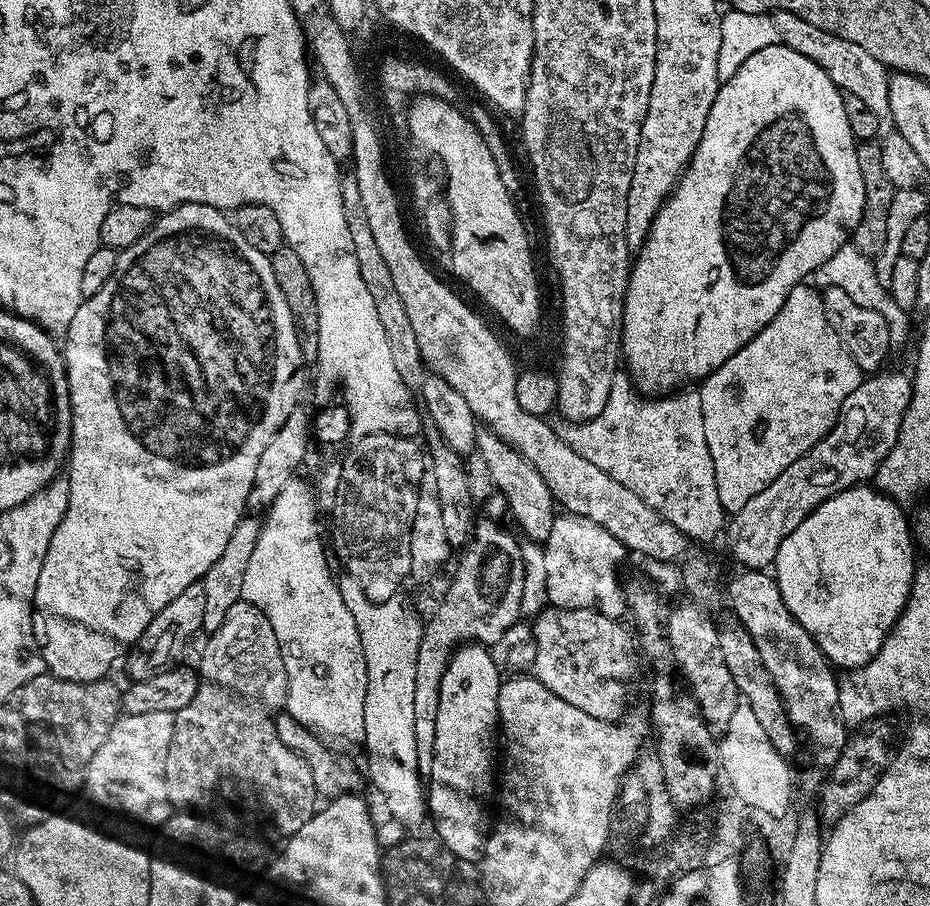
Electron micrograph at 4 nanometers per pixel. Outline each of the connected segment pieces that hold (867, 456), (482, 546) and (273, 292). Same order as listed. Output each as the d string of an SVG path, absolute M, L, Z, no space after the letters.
M887 368L875 374L865 375L854 394L850 394L850 398L842 402L842 410L829 432L814 447L806 450L802 458L790 462L790 466L786 466L786 470L782 470L782 474L778 474L778 478L774 478L774 482L770 482L770 486L762 490L762 494L754 494L754 498L750 498L750 502L746 502L746 506L742 506L742 510L738 510L727 521L726 536L728 532L728 540L732 543L732 556L740 563L737 565L748 570L767 569L775 561L778 546L782 546L786 534L798 530L798 526L815 508L822 506L822 502L826 502L839 492L844 492L847 488L867 485L875 477L876 471L880 469L890 450L894 450L902 418L906 414L914 391L911 371Z
M492 520L475 521L471 539L459 553L456 573L444 592L444 601L432 617L427 617L414 673L414 746L418 752L420 776L431 777L434 738L438 735L438 698L442 674L448 659L461 644L491 646L521 619L524 563L521 541Z
M179 204L177 208L169 208L163 214L157 215L153 219L148 232L142 234L142 238L138 238L138 242L134 242L134 246L123 249L117 255L116 269L114 274L110 274L110 282L106 282L106 286L102 286L102 290L98 290L98 294L80 301L78 314L74 314L74 322L70 322L68 334L63 337L64 369L68 372L68 389L70 390L70 406L72 407L72 446L68 450L66 461L66 472L68 468L66 479L70 486L70 506L66 506L66 514L62 518L62 522L58 522L58 530L54 530L54 538L50 538L50 550L46 550L46 558L42 562L42 574L38 574L38 586L36 587L34 601L34 612L38 617L39 631L42 633L38 643L40 652L44 655L45 669L51 675L63 680L87 682L101 679L102 674L107 673L104 671L107 670L108 664L114 663L116 656L121 655L120 657L123 657L126 650L131 649L135 640L139 638L141 632L146 630L146 626L150 622L154 622L157 611L170 606L170 602L174 598L178 598L178 594L182 590L186 590L188 584L197 583L198 578L204 577L206 570L210 570L210 566L213 566L214 562L218 562L218 558L221 557L226 544L230 541L230 536L234 534L235 527L238 526L238 522L249 507L248 495L254 482L254 472L258 468L258 458L266 450L270 440L278 434L279 428L286 422L291 412L301 403L300 391L304 388L306 361L296 337L296 321L292 318L292 311L286 302L286 298L282 298L282 290L278 290L278 278L274 278L272 261L266 254L262 254L262 250L254 250L254 246L249 246L246 243L246 238L242 238L242 234L238 234L235 223L229 217L227 220L224 216L227 215L221 209L205 204Z

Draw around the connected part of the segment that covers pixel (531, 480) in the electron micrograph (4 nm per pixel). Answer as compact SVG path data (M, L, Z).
M480 430L476 434L476 452L484 459L484 468L490 479L496 483L495 491L503 496L509 513L516 515L516 522L532 542L543 542L550 538L550 526L554 526L558 515L558 505L552 499L546 482L542 482L542 474L518 454L502 438L495 436L490 430Z

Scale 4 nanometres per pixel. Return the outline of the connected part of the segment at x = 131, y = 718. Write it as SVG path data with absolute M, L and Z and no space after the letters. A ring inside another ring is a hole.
M173 713L121 715L88 767L86 793L89 798L112 816L121 816L136 824L163 825L170 815L164 771L173 734Z

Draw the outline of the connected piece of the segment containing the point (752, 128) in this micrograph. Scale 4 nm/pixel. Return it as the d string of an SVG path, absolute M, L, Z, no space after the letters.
M781 43L766 46L758 50L758 54L750 54L750 58L738 66L736 73L721 83L692 161L658 210L648 236L630 264L628 289L624 295L624 329L620 335L620 351L623 363L628 363L626 371L629 377L645 397L656 398L671 393L679 385L676 384L679 380L703 381L715 368L722 366L722 362L738 354L742 346L751 342L780 313L794 286L805 283L818 270L818 266L822 266L822 262L834 254L834 250L849 243L850 233L858 226L864 213L864 187L862 170L858 170L857 143L846 122L844 93L828 77L826 70L822 70L822 66L798 54L798 50L790 50Z

